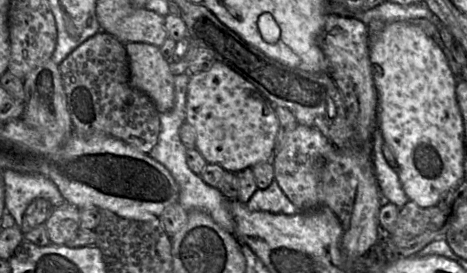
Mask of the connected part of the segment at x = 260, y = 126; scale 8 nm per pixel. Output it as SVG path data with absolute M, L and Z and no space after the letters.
M214 60L211 66L206 70L190 75L186 97L185 122L194 128L196 133L195 148L201 153L207 163L220 165L226 171L236 174L243 169L252 168L256 164L271 160L275 152L275 142L279 130L279 121L274 110L274 105L253 84L219 61Z

